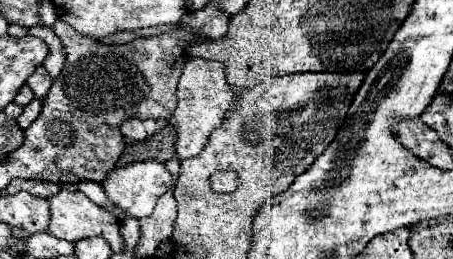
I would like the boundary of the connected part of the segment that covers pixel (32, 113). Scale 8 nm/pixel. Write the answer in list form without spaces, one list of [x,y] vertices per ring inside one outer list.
[[[33,100],[29,106],[25,106],[25,108],[23,108],[23,114],[17,118],[19,128],[21,128],[21,130],[27,130],[29,124],[39,116],[39,112],[41,112],[41,100]]]

